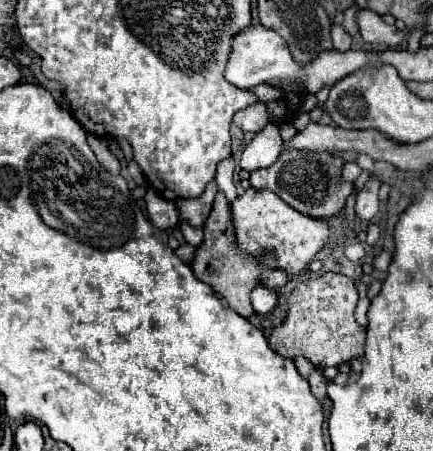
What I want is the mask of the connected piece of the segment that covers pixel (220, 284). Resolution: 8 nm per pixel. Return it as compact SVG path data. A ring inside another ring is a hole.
M218 191L214 205L212 205L212 211L204 223L204 241L196 247L196 253L194 253L194 261L192 261L194 275L200 281L208 283L218 295L222 295L230 303L230 307L234 311L238 311L242 317L248 319L254 315L250 293L252 293L252 289L256 289L260 285L264 269L276 269L274 255L266 251L262 257L252 257L244 251L238 251L230 203L226 201L224 193Z

